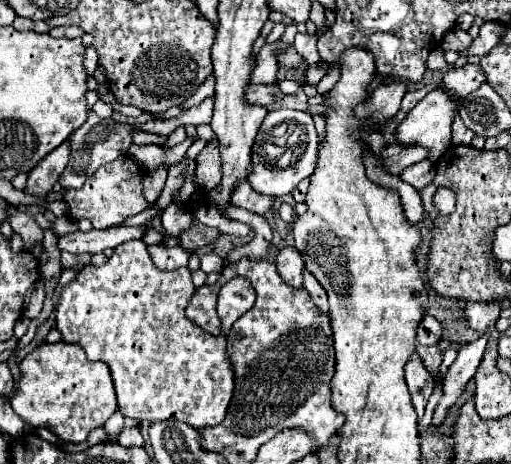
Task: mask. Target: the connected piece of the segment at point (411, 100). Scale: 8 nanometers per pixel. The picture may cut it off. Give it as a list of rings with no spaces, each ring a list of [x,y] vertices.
[[[441,82],[438,85],[426,85],[422,89],[408,91],[402,99],[401,110],[409,112],[415,105],[427,95],[427,93],[439,88]]]

